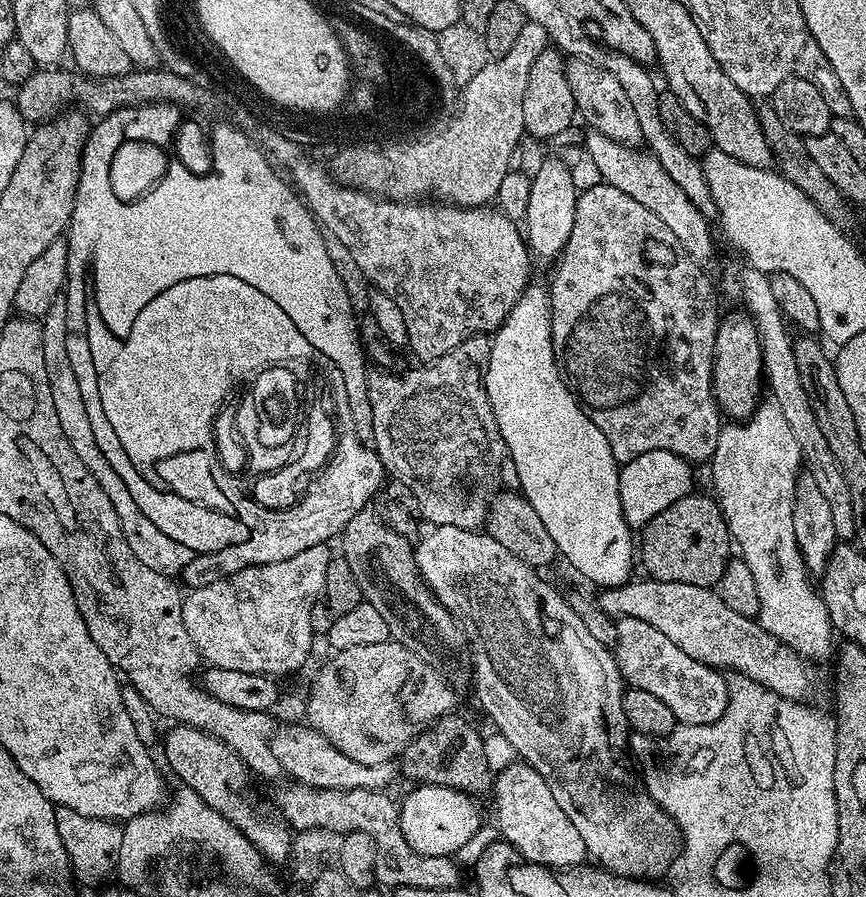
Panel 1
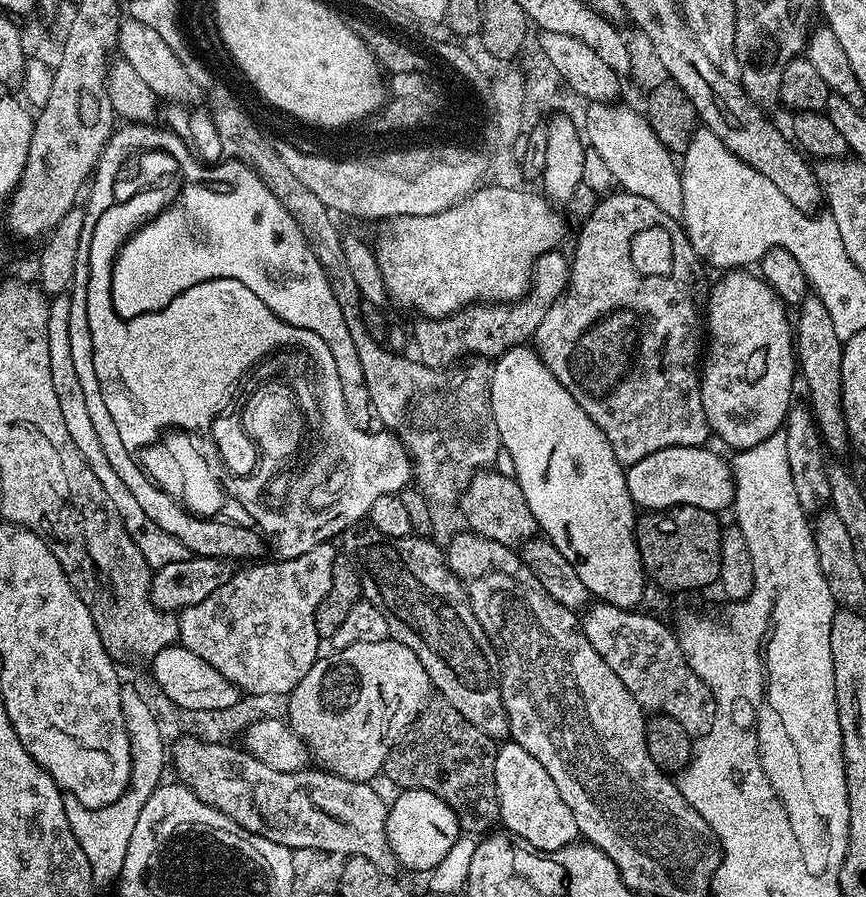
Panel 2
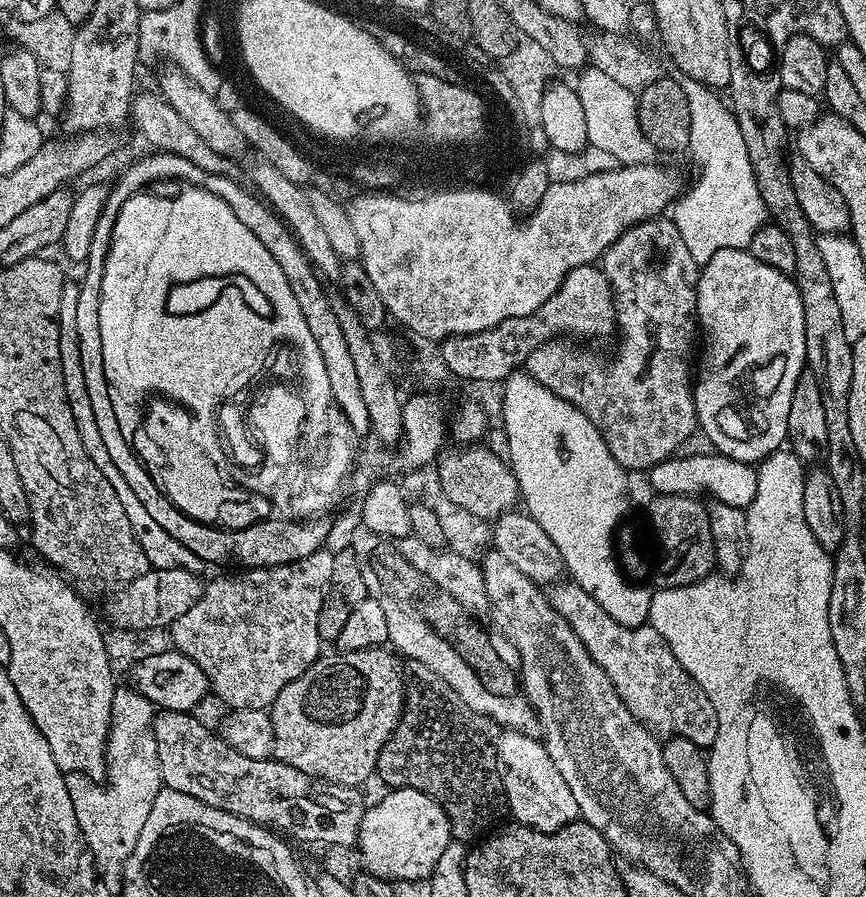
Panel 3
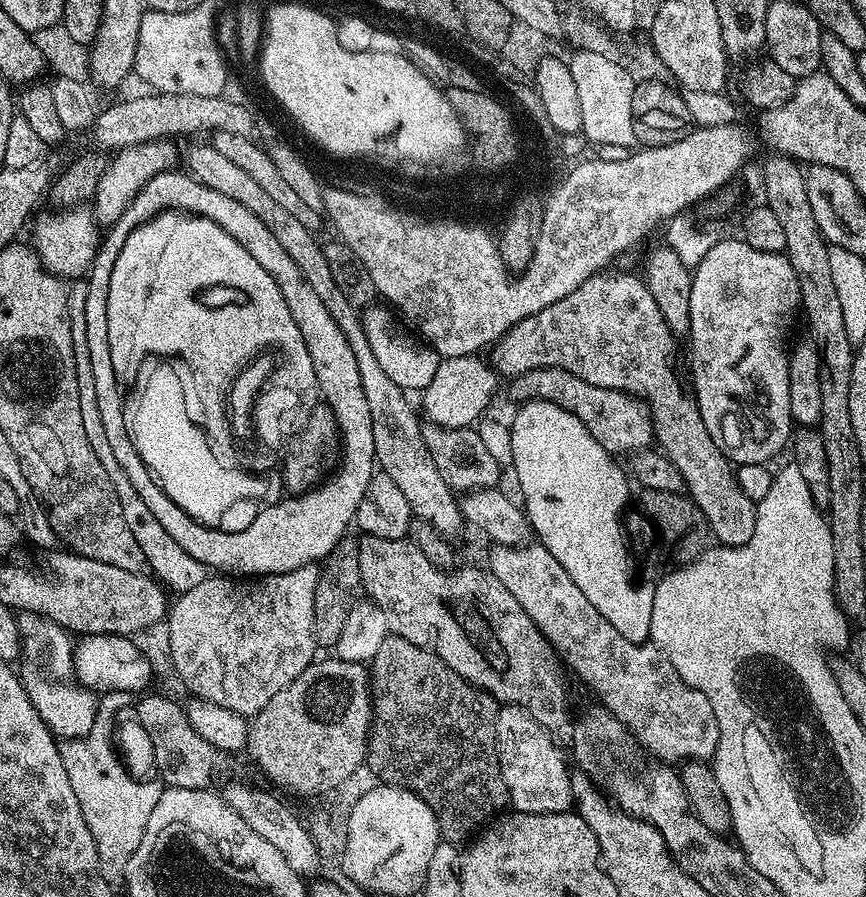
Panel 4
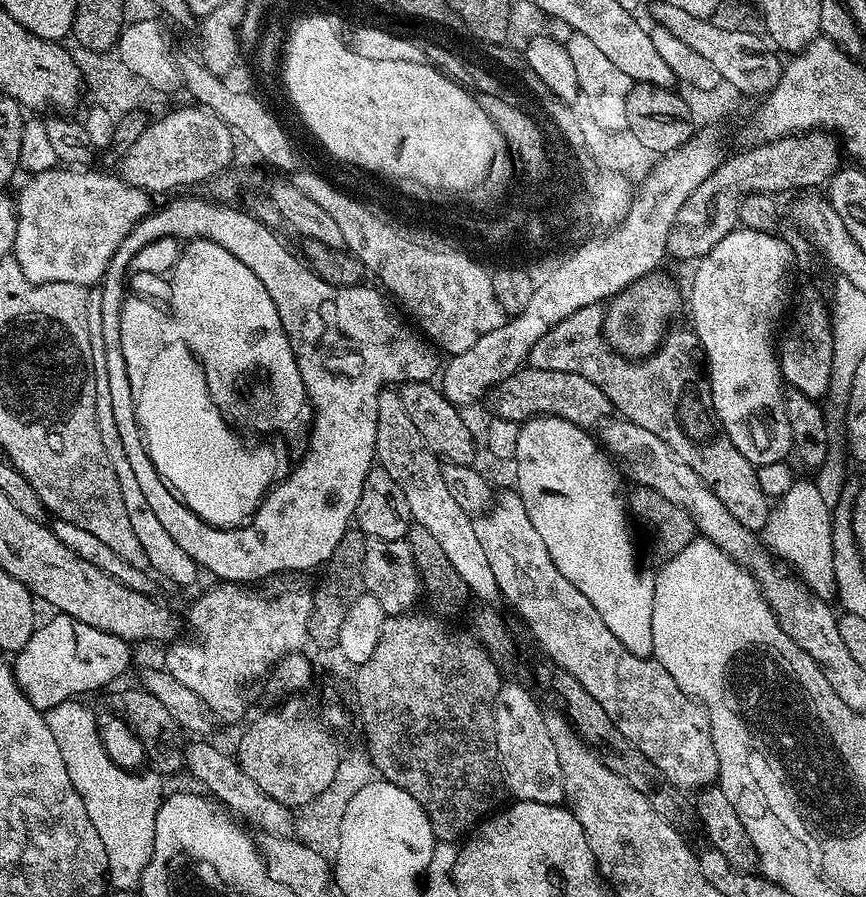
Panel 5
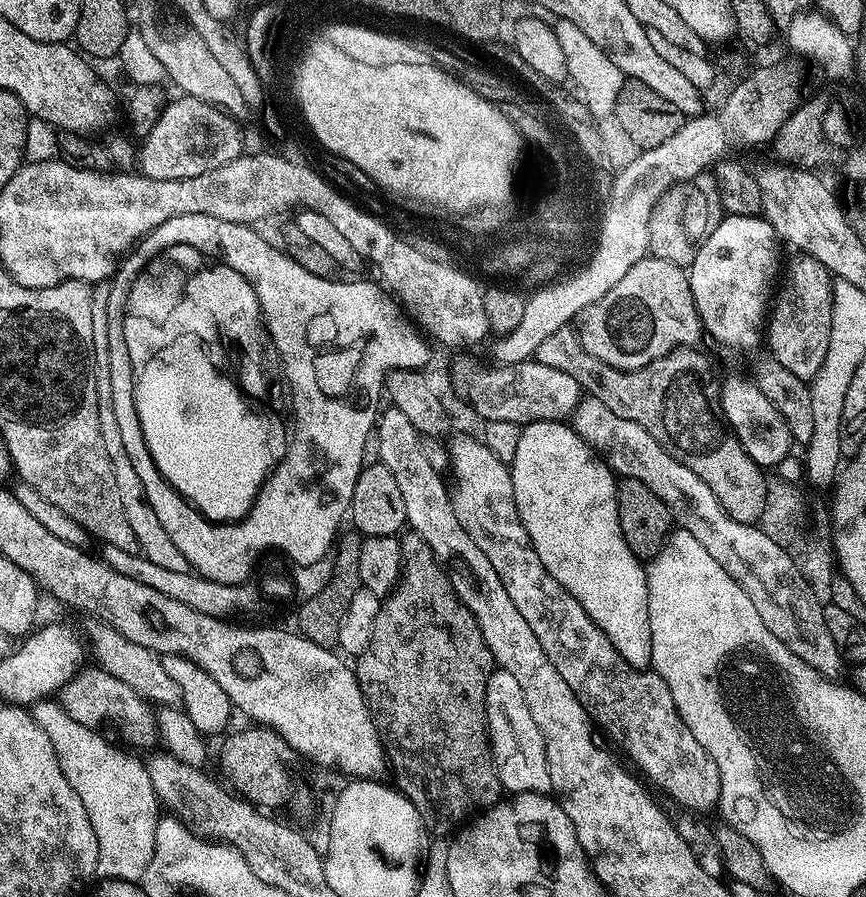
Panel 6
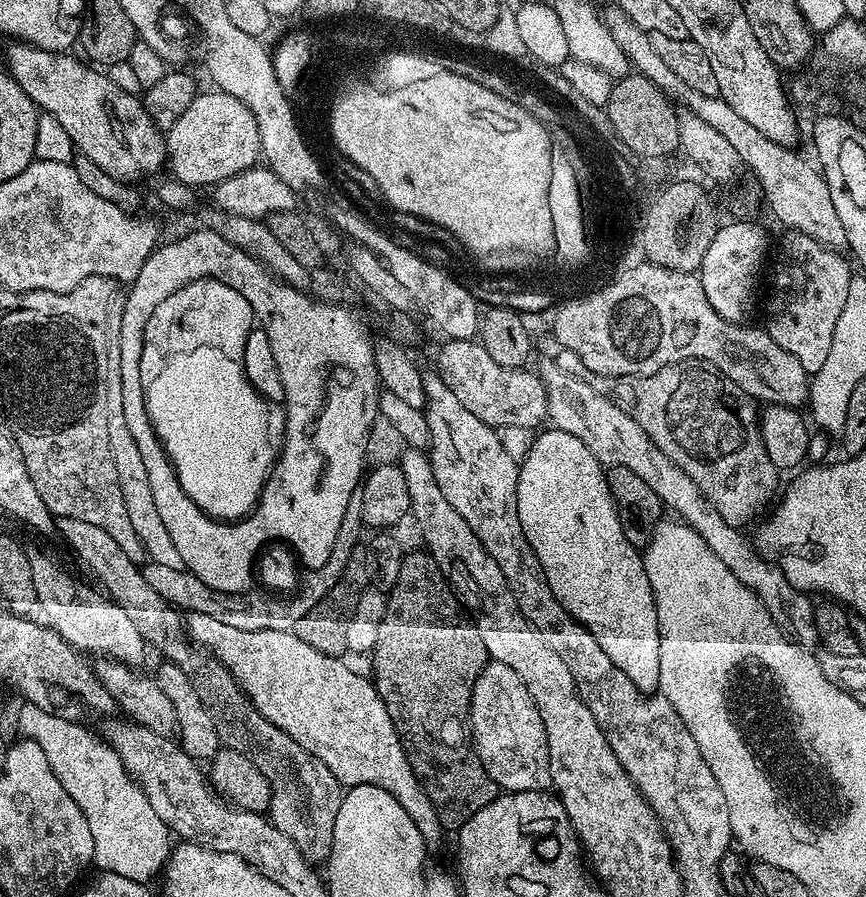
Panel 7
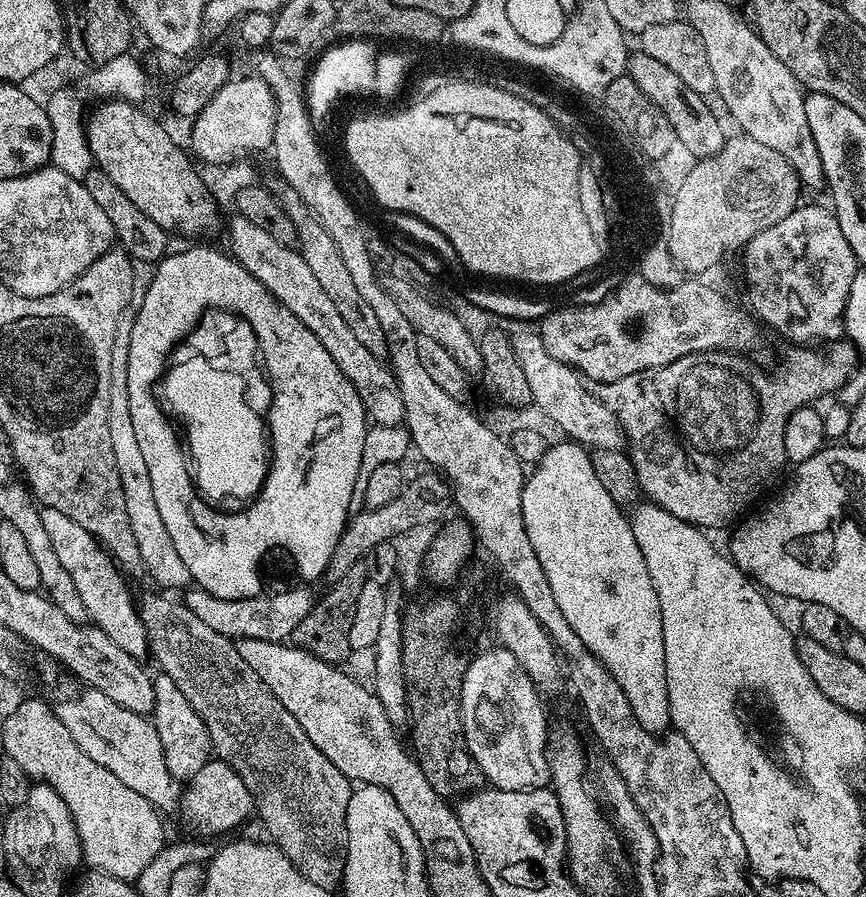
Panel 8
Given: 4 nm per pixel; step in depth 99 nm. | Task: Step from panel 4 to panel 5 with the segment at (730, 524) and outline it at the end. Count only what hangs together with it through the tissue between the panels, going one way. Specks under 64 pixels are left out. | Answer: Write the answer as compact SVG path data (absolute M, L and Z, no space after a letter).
M600 304L588 305L584 309L563 318L553 326L544 337L539 338L537 344L530 350L527 363L538 370L558 370L566 374L582 374L586 382L594 382L602 394L612 403L613 409L623 419L634 422L634 426L642 426L650 430L650 434L658 434L666 446L681 460L698 474L698 478L726 506L738 522L751 530L759 533L760 528L767 529L770 524L770 500L762 494L756 477L757 465L752 464L730 442L724 429L720 427L716 413L712 410L712 391L706 379L705 369L702 367L702 349L700 340L695 331L688 332L669 331L660 341L660 347L643 360L629 360L627 356L619 356L608 347L604 339L604 313L605 309Z

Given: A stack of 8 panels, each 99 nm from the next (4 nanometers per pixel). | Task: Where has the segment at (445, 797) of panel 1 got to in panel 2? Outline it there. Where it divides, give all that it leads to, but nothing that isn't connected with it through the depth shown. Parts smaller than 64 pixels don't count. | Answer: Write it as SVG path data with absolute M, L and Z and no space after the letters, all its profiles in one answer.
M403 789L399 795L400 797L396 801L391 801L388 810L388 821L386 822L386 834L392 852L396 855L396 863L401 869L409 868L412 872L431 873L432 868L438 866L438 862L442 862L442 858L446 858L450 846L454 846L454 842L462 835L459 820L450 805L428 790Z

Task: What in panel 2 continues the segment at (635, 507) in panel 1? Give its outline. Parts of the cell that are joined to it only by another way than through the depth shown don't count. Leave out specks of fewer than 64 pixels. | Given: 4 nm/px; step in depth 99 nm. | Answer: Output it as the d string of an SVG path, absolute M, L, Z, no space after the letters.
M670 446L666 450L654 450L654 454L646 454L646 458L642 458L642 462L634 462L627 465L626 475L628 478L628 489L630 490L630 498L636 503L637 509L644 512L661 512L664 508L673 508L679 504L685 504L686 506L698 506L702 510L707 512L715 512L717 514L723 513L723 508L731 509L736 499L736 479L732 477L732 470L727 459L723 460L716 452L711 452L711 447L701 446L695 448L694 446Z

